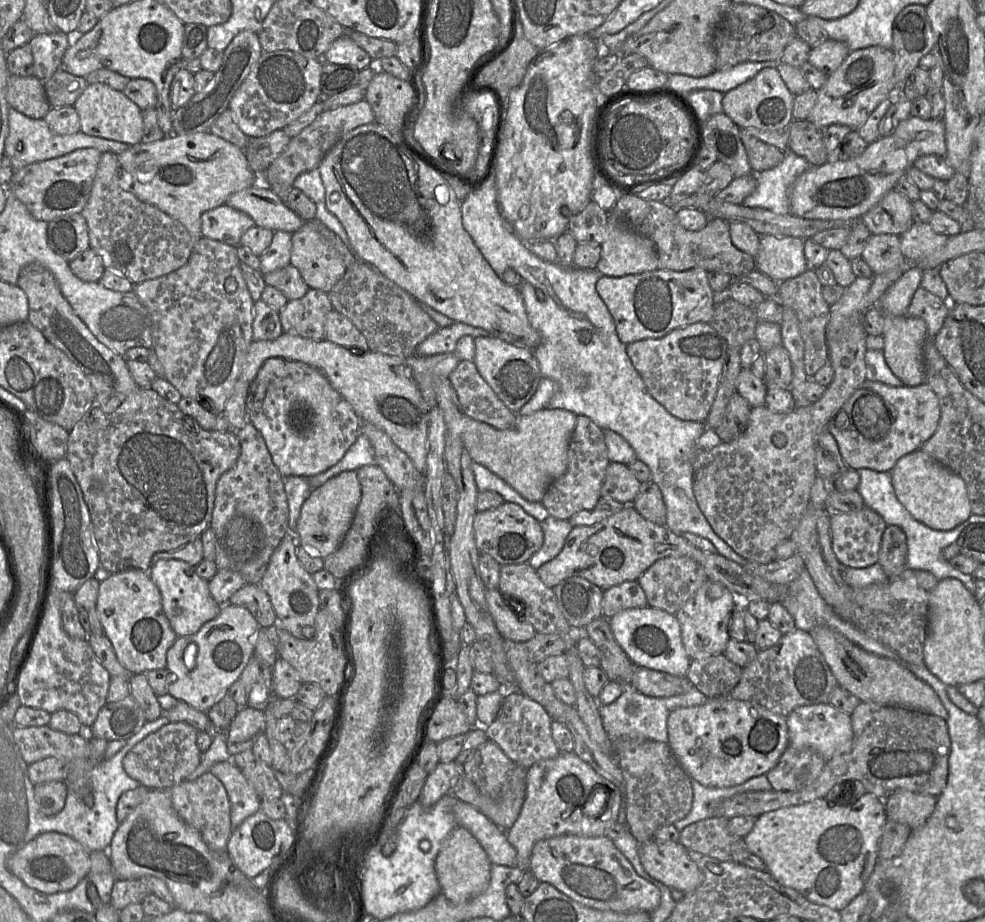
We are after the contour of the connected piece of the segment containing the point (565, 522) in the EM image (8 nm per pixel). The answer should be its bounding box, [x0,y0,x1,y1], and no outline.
[527,515,572,569]

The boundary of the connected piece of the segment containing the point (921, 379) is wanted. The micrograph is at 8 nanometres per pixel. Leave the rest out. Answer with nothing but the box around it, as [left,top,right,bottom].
[881,313,928,387]

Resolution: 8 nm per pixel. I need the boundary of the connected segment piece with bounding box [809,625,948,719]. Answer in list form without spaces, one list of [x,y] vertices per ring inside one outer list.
[[[817,625],[809,632],[838,685],[857,696],[861,701],[903,707],[947,718],[947,710],[933,688],[919,679],[901,661],[868,652],[826,625]]]

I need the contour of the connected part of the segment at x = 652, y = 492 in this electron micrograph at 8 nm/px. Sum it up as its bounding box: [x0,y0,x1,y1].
[632,479,666,525]

